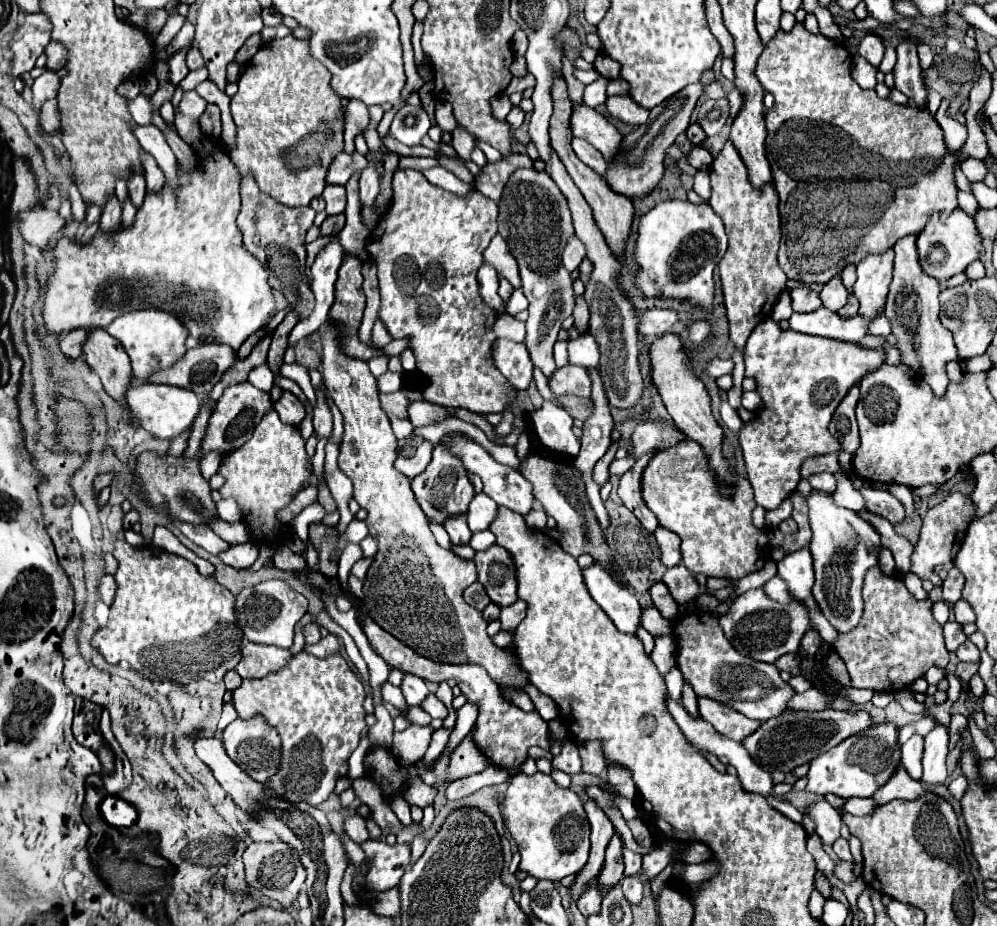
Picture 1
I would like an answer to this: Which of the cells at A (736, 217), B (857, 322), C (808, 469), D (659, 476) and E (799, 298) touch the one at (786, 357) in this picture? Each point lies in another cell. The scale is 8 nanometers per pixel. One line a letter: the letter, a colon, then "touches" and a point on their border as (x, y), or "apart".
A: touches (752, 331)
B: touches (822, 336)
C: touches (813, 455)
D: touches (752, 490)
E: apart

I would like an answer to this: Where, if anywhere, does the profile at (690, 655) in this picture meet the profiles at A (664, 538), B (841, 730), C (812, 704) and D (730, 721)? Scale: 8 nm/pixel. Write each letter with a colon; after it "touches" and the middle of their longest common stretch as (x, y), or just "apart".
A: apart
B: touches (774, 717)
C: touches (788, 702)
D: touches (731, 707)

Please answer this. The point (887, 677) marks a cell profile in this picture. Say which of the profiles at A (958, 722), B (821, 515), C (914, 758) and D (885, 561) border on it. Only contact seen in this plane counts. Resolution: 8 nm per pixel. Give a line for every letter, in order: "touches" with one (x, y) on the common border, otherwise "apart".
A: apart
B: touches (862, 601)
C: apart
D: touches (885, 572)

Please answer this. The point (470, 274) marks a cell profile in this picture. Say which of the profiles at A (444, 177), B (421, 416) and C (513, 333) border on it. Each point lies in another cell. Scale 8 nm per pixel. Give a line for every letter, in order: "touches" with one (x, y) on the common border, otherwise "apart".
A: touches (443, 188)
B: touches (433, 402)
C: touches (492, 326)

